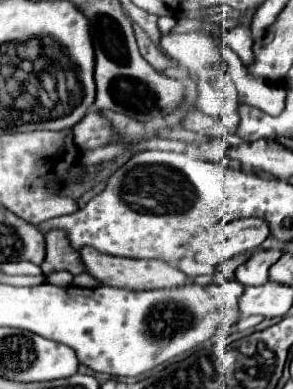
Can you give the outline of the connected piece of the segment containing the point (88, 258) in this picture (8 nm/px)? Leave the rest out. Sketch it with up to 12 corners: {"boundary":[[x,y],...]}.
{"boundary":[[81,248],[87,274],[127,290],[173,288],[187,276],[165,260]]}

